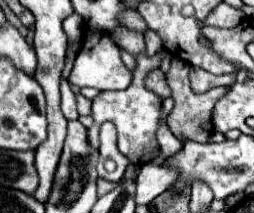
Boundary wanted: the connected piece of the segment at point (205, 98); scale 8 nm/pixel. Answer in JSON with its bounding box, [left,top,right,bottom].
[167,57,229,141]

